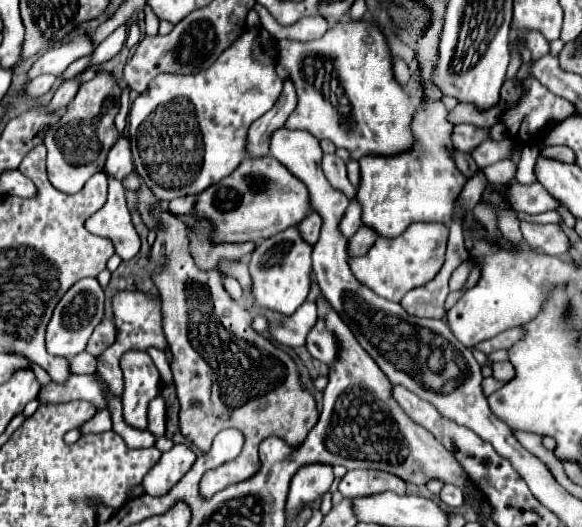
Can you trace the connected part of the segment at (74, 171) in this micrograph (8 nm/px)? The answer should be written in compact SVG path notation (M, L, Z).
M99 71L91 81L83 83L75 99L67 105L63 117L45 133L47 173L53 187L65 193L77 193L87 179L103 171L109 149L115 145L119 131L115 129L115 115L121 107L121 87L113 73Z

